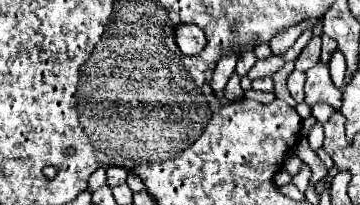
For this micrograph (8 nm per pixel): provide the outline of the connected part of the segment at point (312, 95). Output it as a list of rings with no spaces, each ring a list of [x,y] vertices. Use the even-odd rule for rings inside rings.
[[[318,63],[306,71],[306,103],[312,107],[318,101],[328,103],[334,109],[340,109],[342,105],[342,93],[330,79],[328,63]]]

